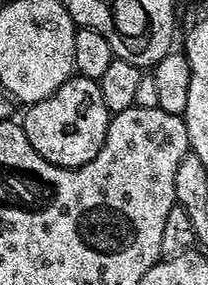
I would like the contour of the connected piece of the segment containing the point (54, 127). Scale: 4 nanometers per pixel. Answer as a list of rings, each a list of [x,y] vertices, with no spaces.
[[[75,76],[70,78],[52,96],[27,105],[26,115],[20,118],[22,131],[28,136],[28,144],[36,148],[44,160],[57,166],[73,168],[88,164],[104,144],[110,131],[111,112],[100,96],[97,81],[92,78]]]

